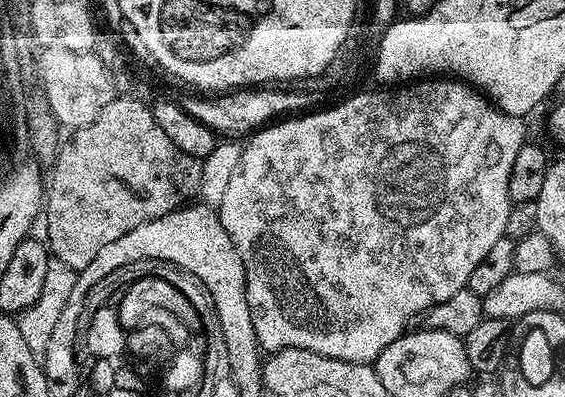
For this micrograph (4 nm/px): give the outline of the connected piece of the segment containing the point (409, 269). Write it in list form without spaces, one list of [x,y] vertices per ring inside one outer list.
[[[419,78],[406,86],[383,91],[387,92],[359,92],[322,110],[280,119],[258,129],[248,139],[252,140],[243,144],[241,162],[237,162],[233,178],[229,178],[229,187],[225,190],[225,198],[221,198],[217,205],[217,211],[221,226],[225,226],[243,263],[253,330],[264,353],[296,348],[349,363],[371,364],[389,342],[408,331],[410,324],[407,323],[414,316],[422,317],[434,304],[453,298],[457,290],[467,287],[469,274],[473,274],[481,258],[485,258],[489,249],[507,236],[505,222],[509,222],[512,205],[509,170],[513,170],[517,150],[521,150],[528,139],[524,117],[504,114],[482,92],[454,78]]]

